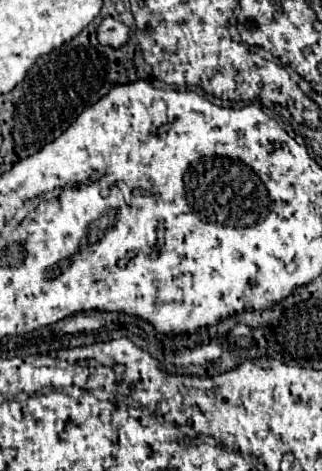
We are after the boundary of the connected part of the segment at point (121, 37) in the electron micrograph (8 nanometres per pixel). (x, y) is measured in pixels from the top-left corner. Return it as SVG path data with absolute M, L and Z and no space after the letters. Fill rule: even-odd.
M105 17L97 27L97 39L101 45L119 49L129 41L129 27L115 17Z

